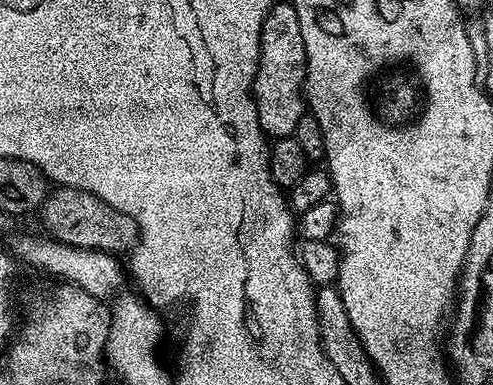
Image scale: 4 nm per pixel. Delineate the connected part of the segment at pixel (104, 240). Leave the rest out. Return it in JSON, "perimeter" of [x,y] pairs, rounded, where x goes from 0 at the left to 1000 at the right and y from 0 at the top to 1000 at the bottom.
{"perimeter":[[[118,486],[95,509],[81,535],[85,584],[112,626],[164,647],[199,647],[207,657],[233,662],[254,660],[270,649],[280,623],[280,582],[268,558],[252,558],[252,548],[235,548],[235,538],[219,538],[211,517],[195,517],[178,496]]]}

